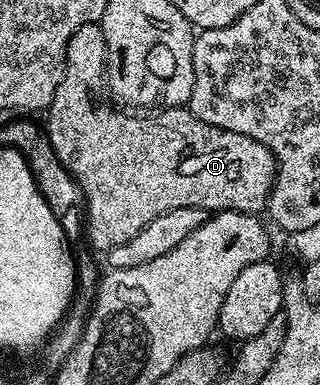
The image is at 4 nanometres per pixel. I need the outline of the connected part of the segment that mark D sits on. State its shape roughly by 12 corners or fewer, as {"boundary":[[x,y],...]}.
{"boundary":[[98,23],[47,133],[88,245],[175,208],[260,215],[277,158],[188,108],[112,110]]}

